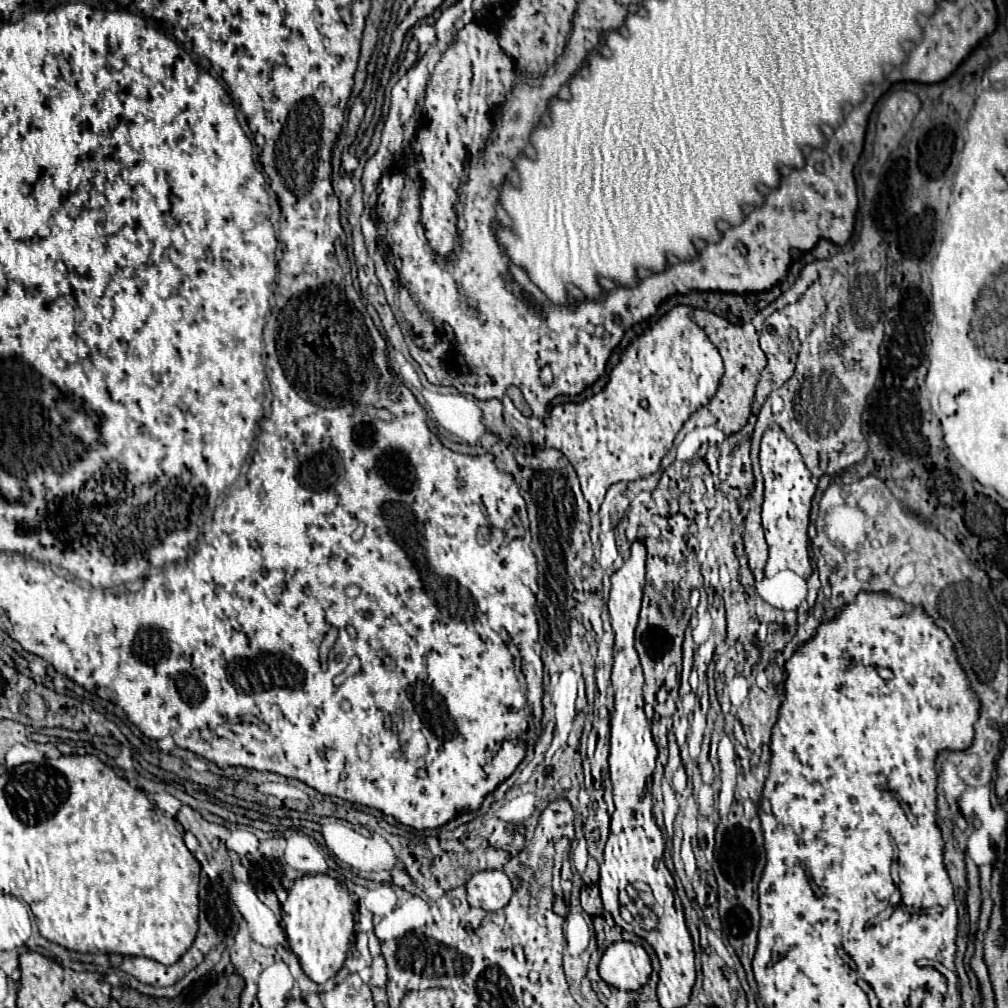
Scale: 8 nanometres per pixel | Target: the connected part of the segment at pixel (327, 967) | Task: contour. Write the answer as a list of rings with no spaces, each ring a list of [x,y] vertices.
[[[327,874],[301,876],[289,890],[289,898],[283,904],[283,928],[287,942],[301,962],[303,972],[317,984],[333,978],[341,968],[349,952],[353,930],[353,900],[345,884]]]

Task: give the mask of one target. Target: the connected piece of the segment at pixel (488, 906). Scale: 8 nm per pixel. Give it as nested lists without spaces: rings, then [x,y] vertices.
[[[485,870],[467,882],[467,900],[481,910],[501,910],[509,904],[513,894],[511,880],[501,870]]]

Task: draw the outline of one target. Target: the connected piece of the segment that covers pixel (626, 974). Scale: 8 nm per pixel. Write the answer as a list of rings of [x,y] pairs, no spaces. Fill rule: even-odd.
[[[633,942],[611,944],[599,964],[599,976],[617,990],[639,990],[649,982],[653,968],[643,946]]]

